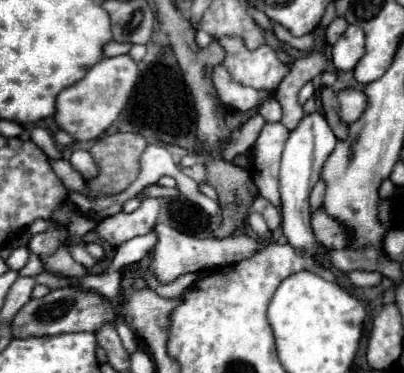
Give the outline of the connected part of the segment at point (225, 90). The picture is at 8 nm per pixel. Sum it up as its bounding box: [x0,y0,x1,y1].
[212,66,268,112]

